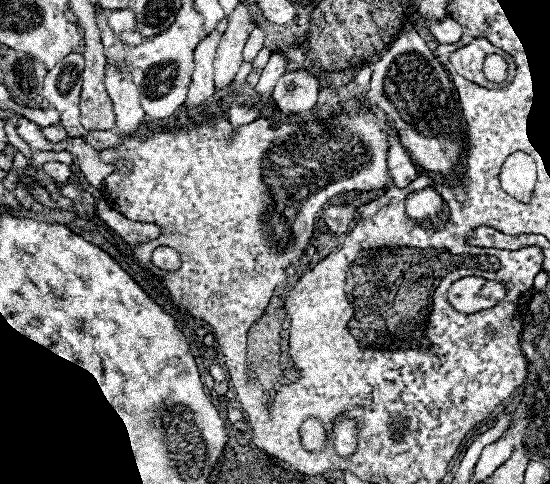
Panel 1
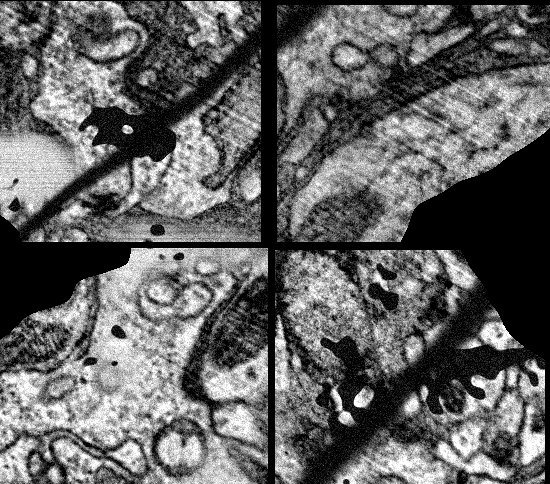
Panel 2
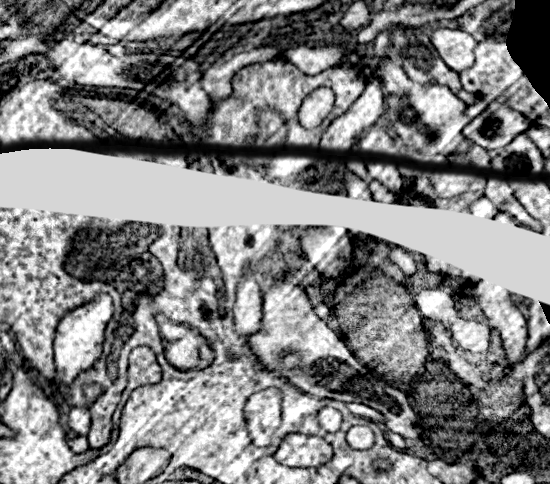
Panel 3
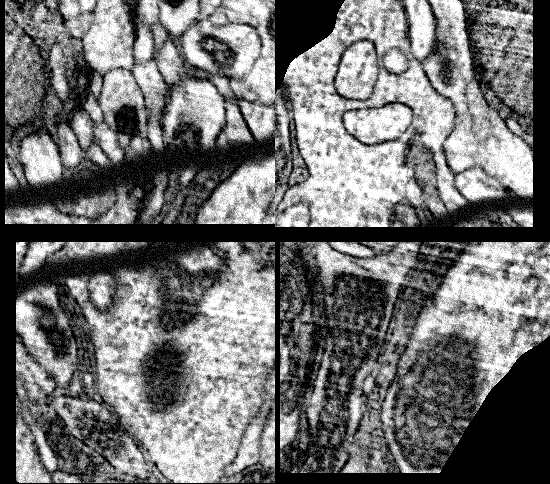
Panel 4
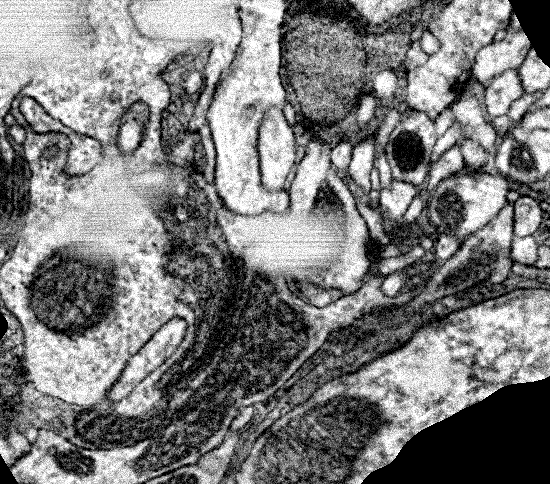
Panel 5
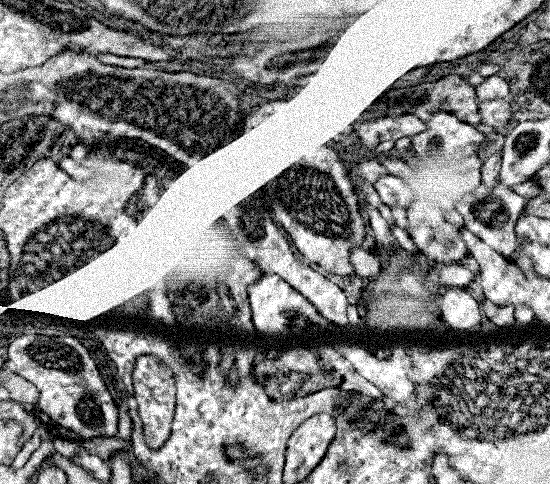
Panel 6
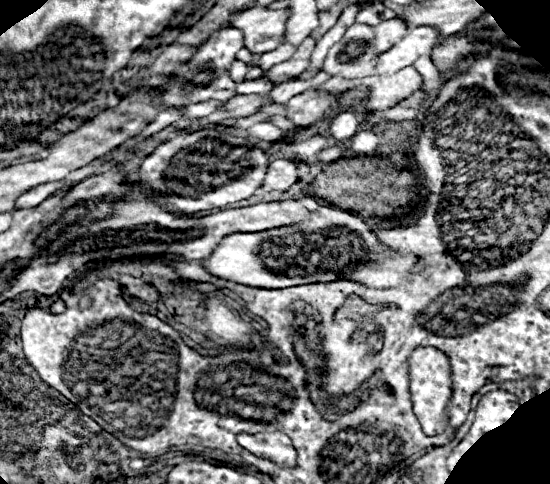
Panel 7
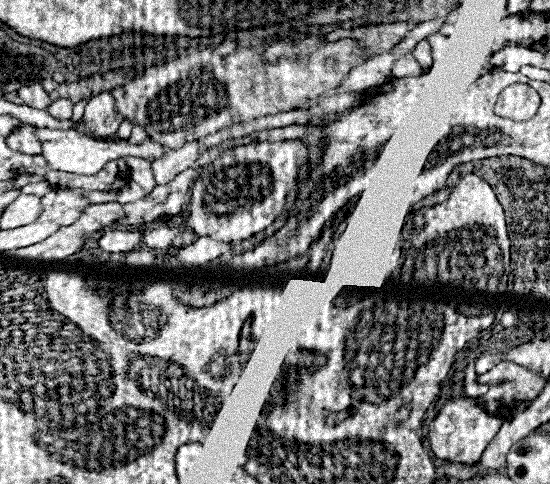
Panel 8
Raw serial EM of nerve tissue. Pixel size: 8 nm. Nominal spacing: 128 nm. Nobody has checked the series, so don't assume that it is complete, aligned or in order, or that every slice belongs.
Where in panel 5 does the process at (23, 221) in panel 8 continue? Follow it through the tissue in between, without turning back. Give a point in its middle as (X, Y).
(501, 93)

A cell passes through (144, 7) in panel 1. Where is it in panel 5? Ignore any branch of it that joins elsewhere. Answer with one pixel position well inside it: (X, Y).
(473, 155)

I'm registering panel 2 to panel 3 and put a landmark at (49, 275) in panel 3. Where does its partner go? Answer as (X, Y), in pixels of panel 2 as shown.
(110, 96)

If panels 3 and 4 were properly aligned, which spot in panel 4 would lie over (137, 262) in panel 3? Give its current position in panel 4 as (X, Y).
(210, 266)

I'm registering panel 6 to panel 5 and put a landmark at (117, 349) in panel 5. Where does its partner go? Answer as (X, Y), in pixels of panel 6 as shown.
(72, 202)

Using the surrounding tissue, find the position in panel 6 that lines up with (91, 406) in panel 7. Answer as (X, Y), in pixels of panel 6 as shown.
(26, 258)

